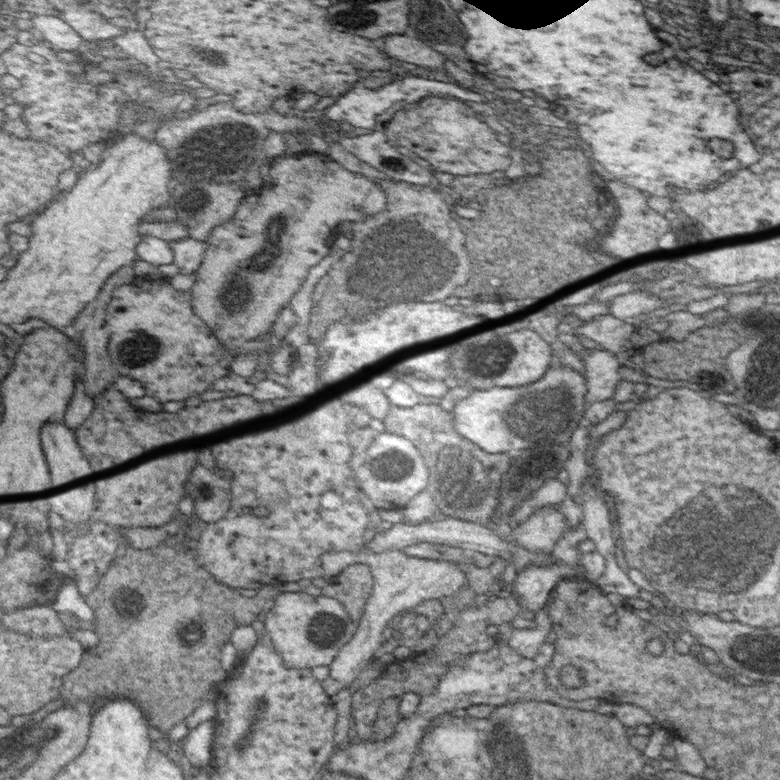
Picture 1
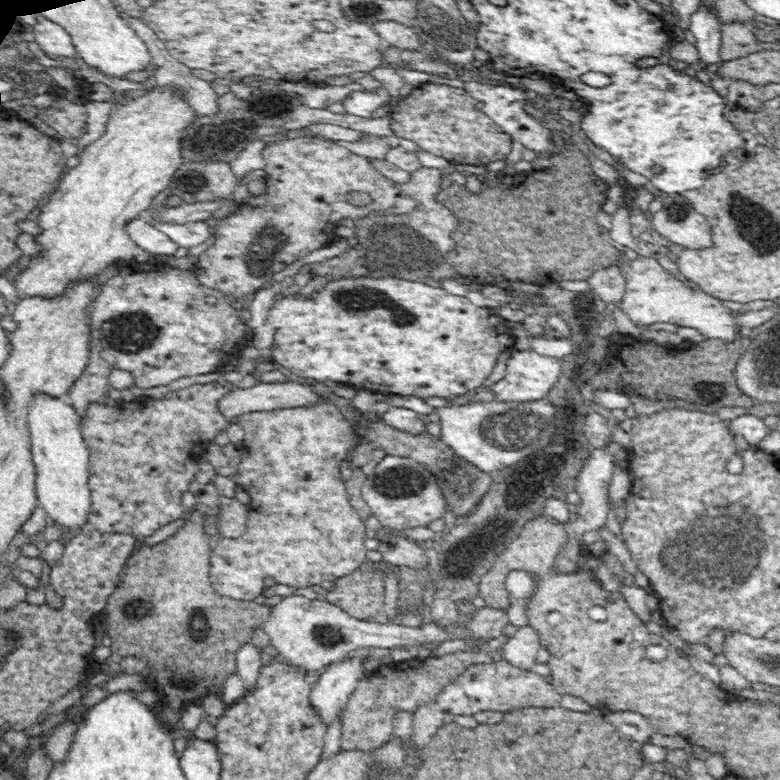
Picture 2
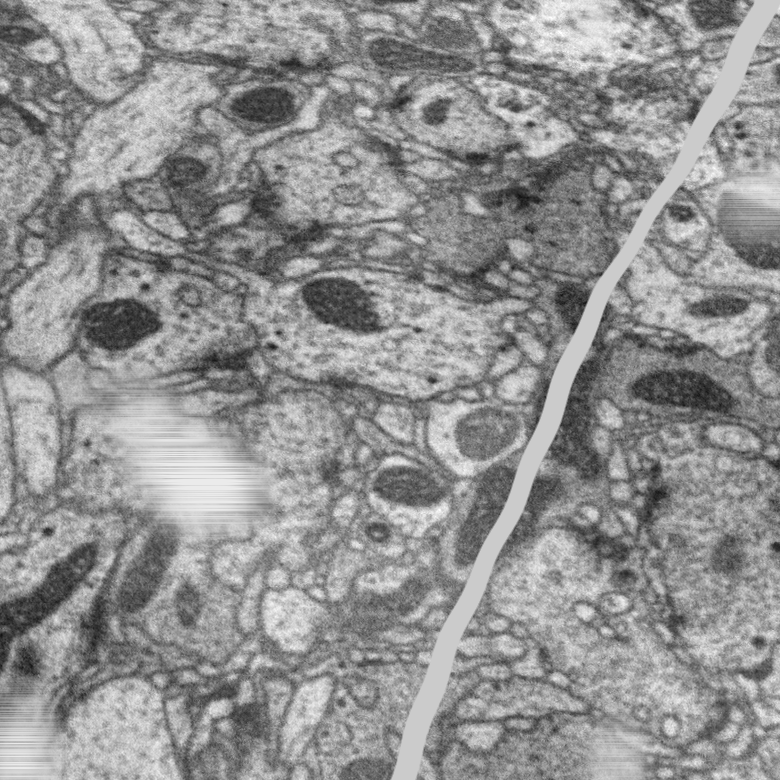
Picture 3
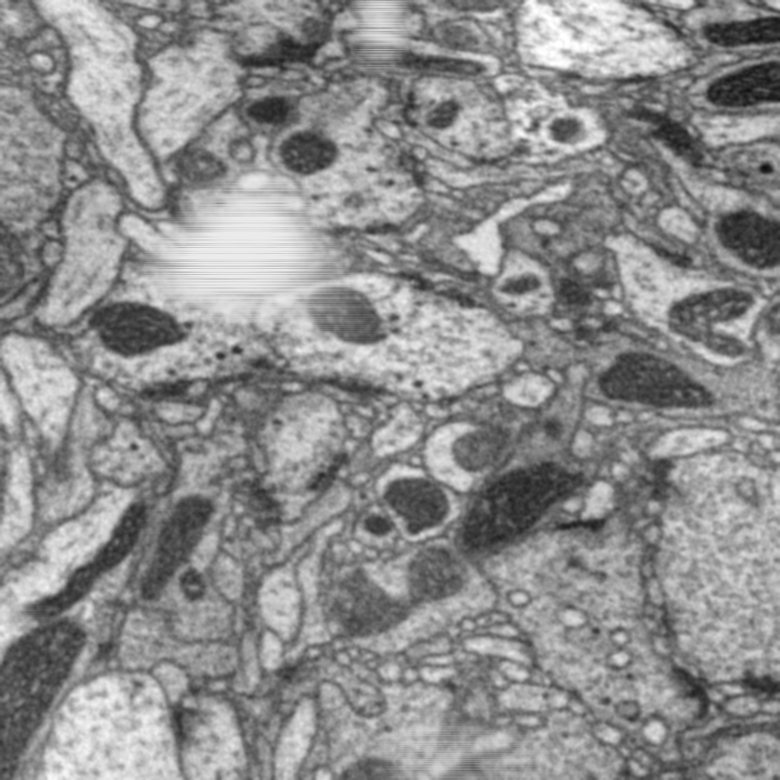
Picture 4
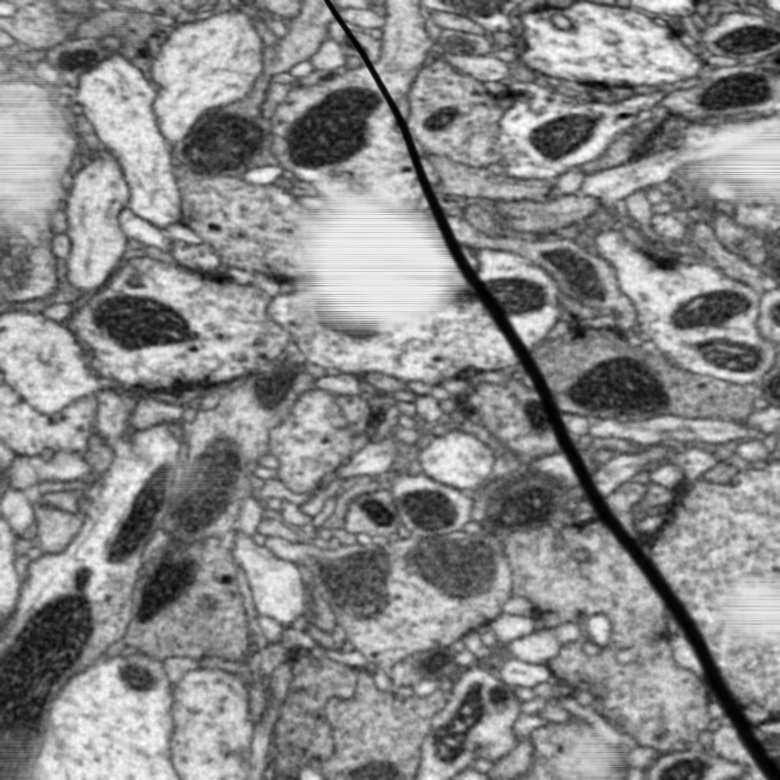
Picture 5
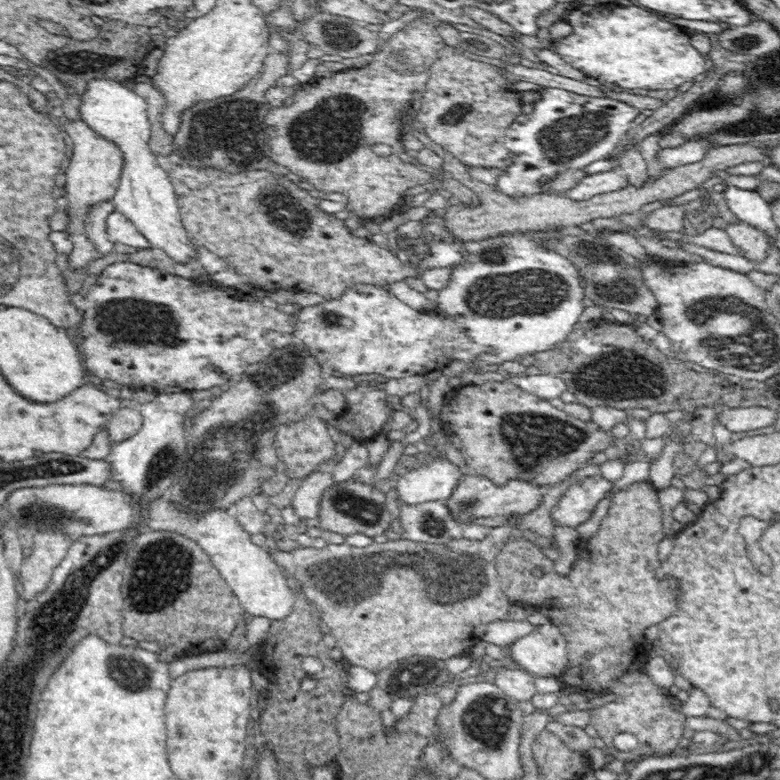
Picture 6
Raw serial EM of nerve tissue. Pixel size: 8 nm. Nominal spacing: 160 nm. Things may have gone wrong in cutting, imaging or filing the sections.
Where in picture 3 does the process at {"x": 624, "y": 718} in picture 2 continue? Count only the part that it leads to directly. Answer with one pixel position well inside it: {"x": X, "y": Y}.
{"x": 647, "y": 744}

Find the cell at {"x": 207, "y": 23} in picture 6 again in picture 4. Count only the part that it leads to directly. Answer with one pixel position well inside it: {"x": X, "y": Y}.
{"x": 192, "y": 81}

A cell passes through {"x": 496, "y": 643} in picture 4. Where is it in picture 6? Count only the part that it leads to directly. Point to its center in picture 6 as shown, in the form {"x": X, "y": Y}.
{"x": 544, "y": 654}

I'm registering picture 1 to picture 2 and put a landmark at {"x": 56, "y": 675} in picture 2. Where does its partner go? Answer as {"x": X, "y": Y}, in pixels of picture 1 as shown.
{"x": 53, "y": 666}

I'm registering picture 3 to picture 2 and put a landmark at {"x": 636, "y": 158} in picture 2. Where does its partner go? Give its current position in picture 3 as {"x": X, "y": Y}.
{"x": 629, "y": 155}

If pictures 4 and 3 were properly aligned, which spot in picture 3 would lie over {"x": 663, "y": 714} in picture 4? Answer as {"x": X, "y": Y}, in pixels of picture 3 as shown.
{"x": 672, "y": 718}

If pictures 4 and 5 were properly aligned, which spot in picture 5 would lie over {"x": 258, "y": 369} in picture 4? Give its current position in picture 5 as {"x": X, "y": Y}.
{"x": 265, "y": 365}

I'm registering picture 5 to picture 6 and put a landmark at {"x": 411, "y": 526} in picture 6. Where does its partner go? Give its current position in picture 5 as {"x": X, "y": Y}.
{"x": 420, "y": 521}

